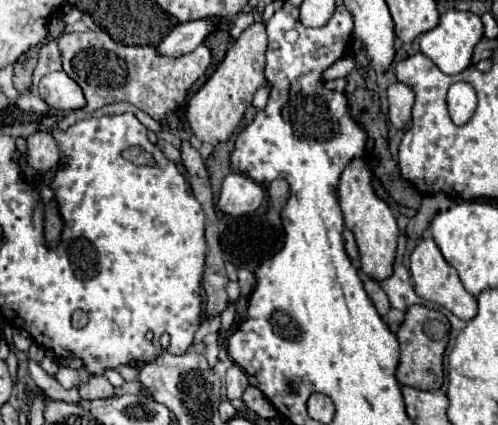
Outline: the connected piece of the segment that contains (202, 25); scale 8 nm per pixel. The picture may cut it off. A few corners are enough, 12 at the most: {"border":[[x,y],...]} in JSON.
{"border":[[212,19],[180,23],[154,49],[162,57],[194,51]]}

